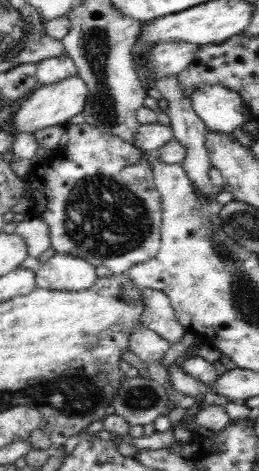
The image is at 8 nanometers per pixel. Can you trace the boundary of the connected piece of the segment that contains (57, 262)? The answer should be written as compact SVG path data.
M56 252L35 273L36 285L48 291L88 291L97 278L95 269L84 258Z

